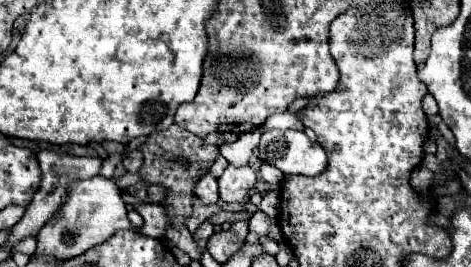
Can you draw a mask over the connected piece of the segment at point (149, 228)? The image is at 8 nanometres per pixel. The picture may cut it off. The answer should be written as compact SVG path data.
M137 198L131 200L131 204L135 206L135 210L143 216L145 224L141 226L141 232L153 238L163 238L167 224L169 224L169 216L165 214L165 208L159 204L145 204Z

